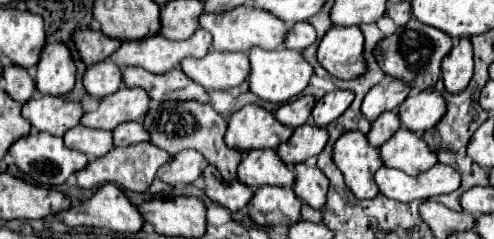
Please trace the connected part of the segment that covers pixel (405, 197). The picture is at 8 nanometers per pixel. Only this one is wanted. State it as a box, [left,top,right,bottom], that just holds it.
[374,163,460,201]

